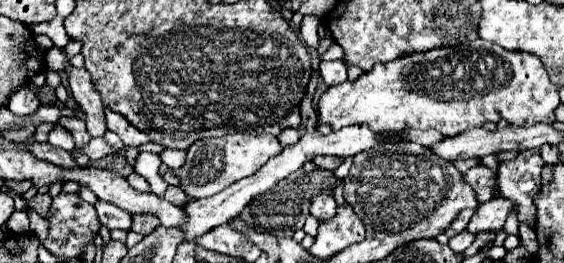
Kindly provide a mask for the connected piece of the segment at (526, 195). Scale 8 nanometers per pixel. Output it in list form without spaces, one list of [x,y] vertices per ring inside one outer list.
[[[523,150],[515,160],[501,162],[497,170],[497,184],[503,198],[511,200],[519,210],[519,222],[535,224],[533,196],[541,188],[543,160],[539,150]]]

